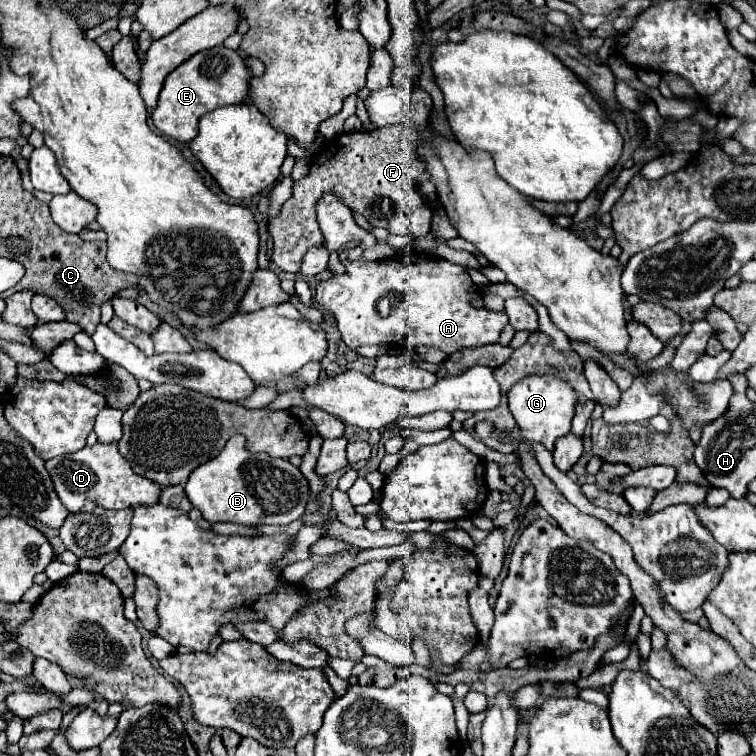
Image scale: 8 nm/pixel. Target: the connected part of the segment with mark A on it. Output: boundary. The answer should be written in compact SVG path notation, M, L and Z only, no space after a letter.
M429 255L411 259L391 257L379 261L365 261L363 257L359 257L355 261L349 261L349 269L345 275L333 275L329 281L317 283L315 289L315 301L335 317L341 339L349 349L357 349L361 345L397 345L407 339L411 347L437 347L447 355L455 353L455 349L497 343L501 329L509 321L505 311L495 313L489 309L473 307L475 297L477 289L469 277L467 267Z

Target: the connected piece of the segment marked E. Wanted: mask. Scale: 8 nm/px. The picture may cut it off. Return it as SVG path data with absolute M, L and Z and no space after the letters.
M213 47L209 51L199 51L191 59L187 59L183 65L179 65L175 71L169 73L165 79L165 85L159 95L159 103L155 111L151 113L153 125L167 137L191 143L199 133L199 119L225 105L237 105L247 99L249 93L249 81L251 71L245 65L245 59L239 57L237 51L225 49L225 47Z

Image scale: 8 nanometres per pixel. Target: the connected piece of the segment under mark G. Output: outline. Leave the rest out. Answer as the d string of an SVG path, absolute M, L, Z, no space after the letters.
M529 375L511 387L507 397L509 397L509 409L521 429L523 439L531 443L541 443L547 451L553 451L555 441L561 435L569 433L571 419L575 415L577 391L563 379L551 375Z

